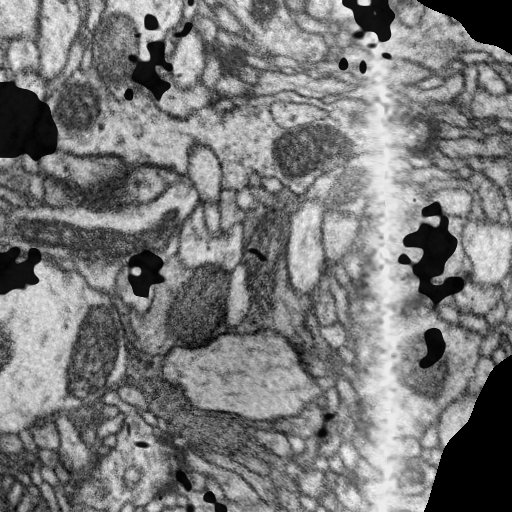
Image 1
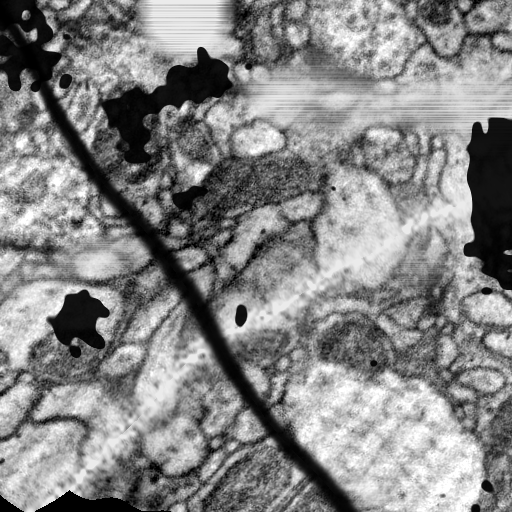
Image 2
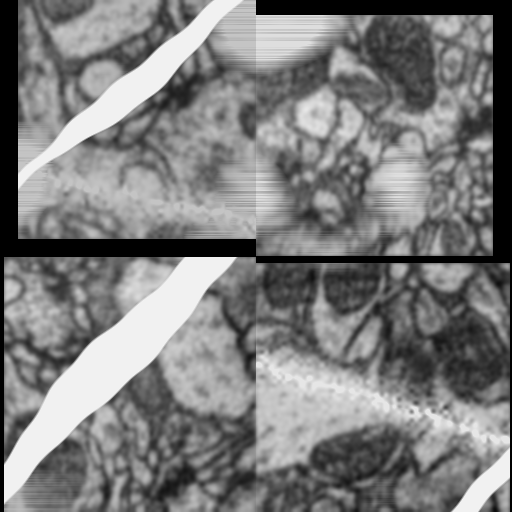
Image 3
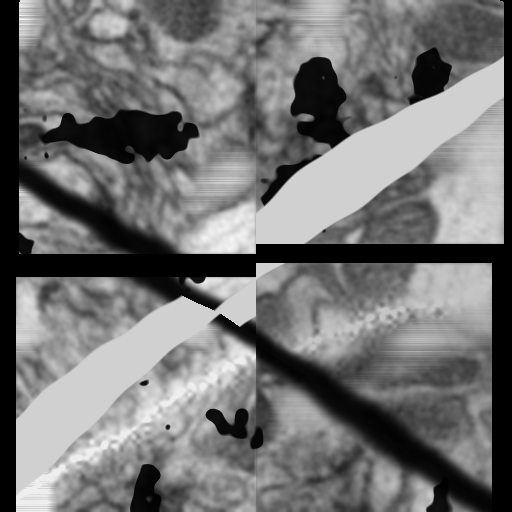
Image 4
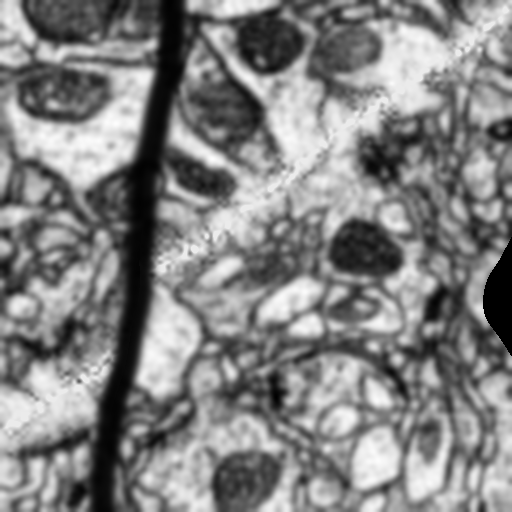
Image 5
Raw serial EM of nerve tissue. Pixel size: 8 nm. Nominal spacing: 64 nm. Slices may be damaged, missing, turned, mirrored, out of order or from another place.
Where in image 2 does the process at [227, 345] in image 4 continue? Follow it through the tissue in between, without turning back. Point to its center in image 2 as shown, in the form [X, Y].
[251, 140]

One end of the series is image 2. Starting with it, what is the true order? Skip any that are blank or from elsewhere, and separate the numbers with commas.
2, 3, 4, 1, 5

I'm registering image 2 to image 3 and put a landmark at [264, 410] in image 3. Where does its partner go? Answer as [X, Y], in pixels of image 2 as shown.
[390, 440]

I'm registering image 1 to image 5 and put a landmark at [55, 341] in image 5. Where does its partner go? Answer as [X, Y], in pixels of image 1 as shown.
[170, 465]

